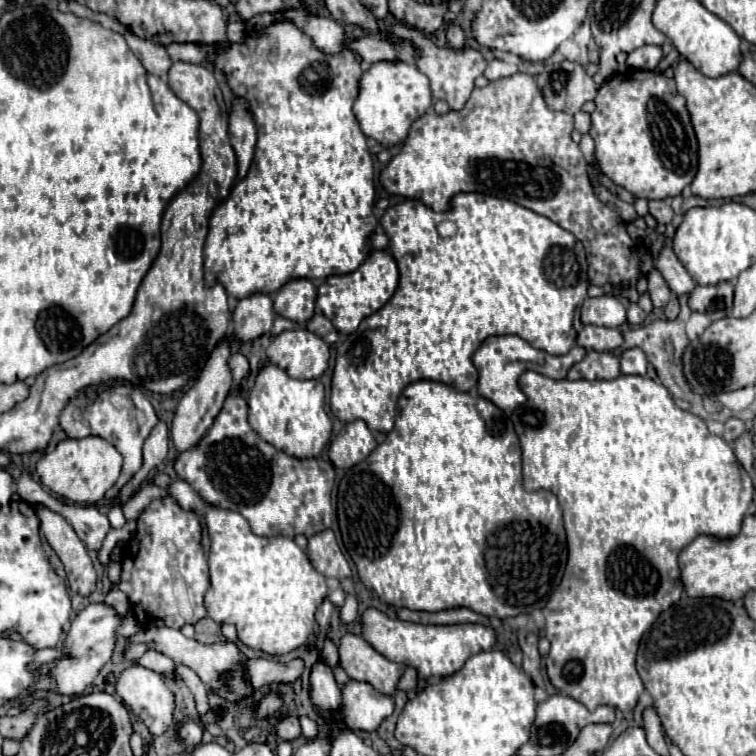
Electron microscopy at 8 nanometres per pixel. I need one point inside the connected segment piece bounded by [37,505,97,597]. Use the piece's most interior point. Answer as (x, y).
(82, 578)

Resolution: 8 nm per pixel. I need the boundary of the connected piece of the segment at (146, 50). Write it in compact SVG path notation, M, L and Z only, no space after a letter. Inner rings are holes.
M131 31L125 33L125 39L127 39L129 49L135 55L137 55L137 45L139 45L139 59L149 73L167 73L169 71L171 61L167 57L167 51L163 51L163 47L149 43L149 41L143 41L143 39L137 39L135 35L131 35ZM151 47L153 47L153 51L151 51Z

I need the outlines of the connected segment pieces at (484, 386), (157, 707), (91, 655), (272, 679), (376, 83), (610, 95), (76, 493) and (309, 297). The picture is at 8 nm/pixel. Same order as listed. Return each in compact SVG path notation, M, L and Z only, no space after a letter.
M517 335L487 337L483 341L483 345L477 349L477 353L473 355L473 365L475 365L477 373L479 373L477 391L485 399L491 399L491 403L495 403L501 411L505 411L507 415L511 415L517 405L521 405L521 403L527 401L527 397L521 393L521 389L517 385L521 373L525 373L525 371L537 371L537 373L543 373L543 375L553 377L553 379L563 379L567 375L567 371L571 369L571 365L575 365L577 361L581 361L583 355L585 355L583 347L573 347L565 355L549 355L547 351L531 347L527 341L523 341Z
M141 665L129 667L121 673L121 677L117 679L117 695L131 705L131 709L141 717L141 721L147 725L151 735L163 735L173 719L173 711L175 711L175 695L169 689L169 685L165 683L161 673L155 673L151 669L145 669Z
M89 603L81 613L77 613L67 637L65 637L65 643L67 647L63 647L63 653L65 655L71 655L71 657L63 657L59 661L55 661L55 669L51 673L55 685L57 685L57 691L61 695L83 695L83 691L93 683L93 679L99 675L101 667L111 659L113 655L113 649L115 649L115 643L117 643L117 629L123 625L123 615L119 615L115 611L115 607L107 605L107 603Z
M249 659L245 665L245 675L255 689L265 685L287 685L297 681L305 671L303 659L293 659L287 663L271 659Z
M377 61L359 79L359 95L353 113L367 137L373 137L383 147L397 147L407 139L411 123L431 107L429 79L417 65L405 61Z
M627 71L627 73L619 73L615 77L611 77L607 83L601 85L601 89L597 91L597 97L595 97L595 105L597 109L591 113L591 121L593 121L593 127L589 131L589 135L593 137L595 141L595 157L599 161L599 167L601 171L615 183L615 185L621 185L625 187L629 193L633 193L635 197L643 197L643 199L667 199L667 197L675 197L675 195L681 195L683 187L689 185L697 173L697 139L695 139L695 133L693 133L693 127L691 127L691 121L689 121L689 113L687 113L687 107L685 107L685 99L677 93L675 89L675 81L665 77L663 73L659 71Z
M101 437L65 439L53 451L41 457L41 461L37 463L37 475L47 489L73 503L97 503L99 499L103 499L105 491L117 481L121 465L121 453Z
M293 279L273 295L273 309L285 319L297 325L305 325L315 313L315 297L317 287L313 281Z

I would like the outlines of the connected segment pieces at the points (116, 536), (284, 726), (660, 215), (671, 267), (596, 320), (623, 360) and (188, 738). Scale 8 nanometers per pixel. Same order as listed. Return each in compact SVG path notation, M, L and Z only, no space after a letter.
M137 519L127 521L121 529L111 529L111 531L107 533L105 541L103 541L101 551L99 551L99 561L101 561L103 565L107 565L107 563L109 563L109 553L113 551L113 547L115 547L117 543L121 543L121 541L131 539L131 535L135 533L135 529L137 529Z
M283 717L277 725L277 737L283 741L293 741L297 737L301 737L301 727L299 727L299 719L297 717Z
M649 201L649 213L663 225L671 223L671 217L673 217L673 209L667 201Z
M665 245L659 251L659 255L655 259L655 269L661 271L661 275L665 277L667 285L669 285L669 289L677 295L691 293L691 289L695 287L695 281L687 275L685 267L679 263L679 259L675 257L675 253L669 245Z
M601 295L595 299L585 299L581 305L581 321L583 325L603 325L603 327L619 327L627 321L627 309L621 299L615 295Z
M637 347L625 349L619 357L619 363L621 363L621 373L627 373L627 375L645 375L647 371L647 357Z
M185 721L185 723L181 723L181 727L179 727L177 733L179 733L179 737L185 741L185 745L195 747L195 745L201 743L203 727L201 727L199 723L195 723L195 721Z

